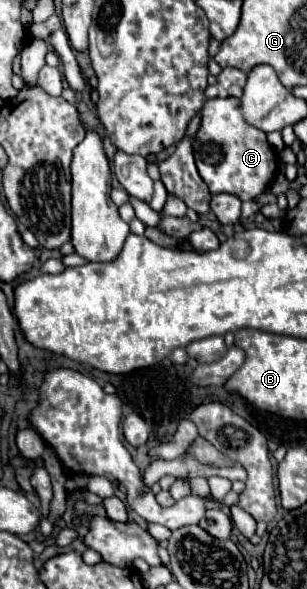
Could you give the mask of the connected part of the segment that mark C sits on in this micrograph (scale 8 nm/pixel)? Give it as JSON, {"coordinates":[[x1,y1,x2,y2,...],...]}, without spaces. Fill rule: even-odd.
{"coordinates":[[206,99,202,107,202,125,194,137,194,157,200,177,208,185,210,193,230,193,242,201,254,199,264,193,272,183,278,161,272,147,266,141,266,133,244,121,240,111,240,99]]}

